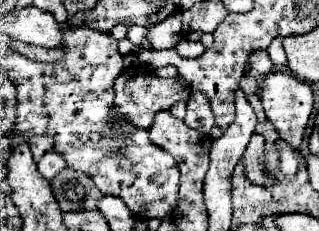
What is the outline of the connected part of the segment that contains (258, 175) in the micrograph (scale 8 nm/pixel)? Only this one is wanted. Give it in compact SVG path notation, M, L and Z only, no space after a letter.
M254 132L246 150L244 150L244 156L242 156L242 162L244 162L244 174L250 182L254 184L260 184L260 186L274 186L278 184L276 178L268 176L266 170L264 170L264 156L266 156L266 150L264 150L266 142L264 142L264 136Z

